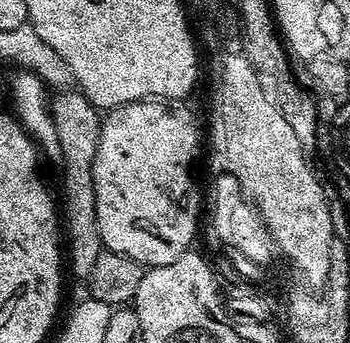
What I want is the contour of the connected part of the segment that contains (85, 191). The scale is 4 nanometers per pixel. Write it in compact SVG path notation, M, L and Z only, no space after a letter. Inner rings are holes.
M75 88L56 93L50 99L50 110L64 156L61 167L61 173L64 174L61 214L65 219L66 237L67 234L71 237L71 266L80 276L86 276L91 273L93 264L97 264L97 256L105 248L97 228L97 208L93 192L93 156L97 154L101 114L95 105Z

